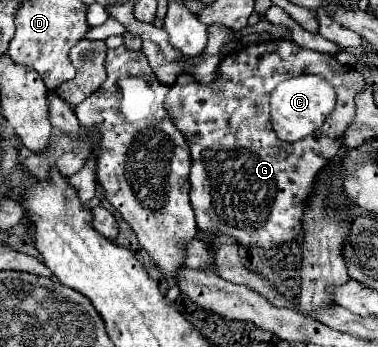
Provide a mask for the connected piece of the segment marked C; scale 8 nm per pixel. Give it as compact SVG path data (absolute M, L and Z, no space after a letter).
M297 77L295 81L279 83L271 93L271 125L281 141L299 141L311 135L335 107L335 91L331 83L317 77Z

